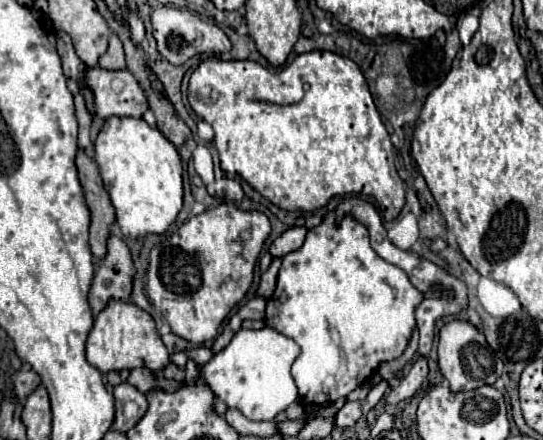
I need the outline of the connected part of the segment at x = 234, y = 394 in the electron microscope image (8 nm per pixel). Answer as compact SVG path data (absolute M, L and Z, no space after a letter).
M273 327L241 329L223 351L215 353L213 359L203 365L203 375L213 393L223 399L227 407L239 409L251 421L271 421L277 413L285 411L299 399L291 375L291 365L297 355L299 345Z

